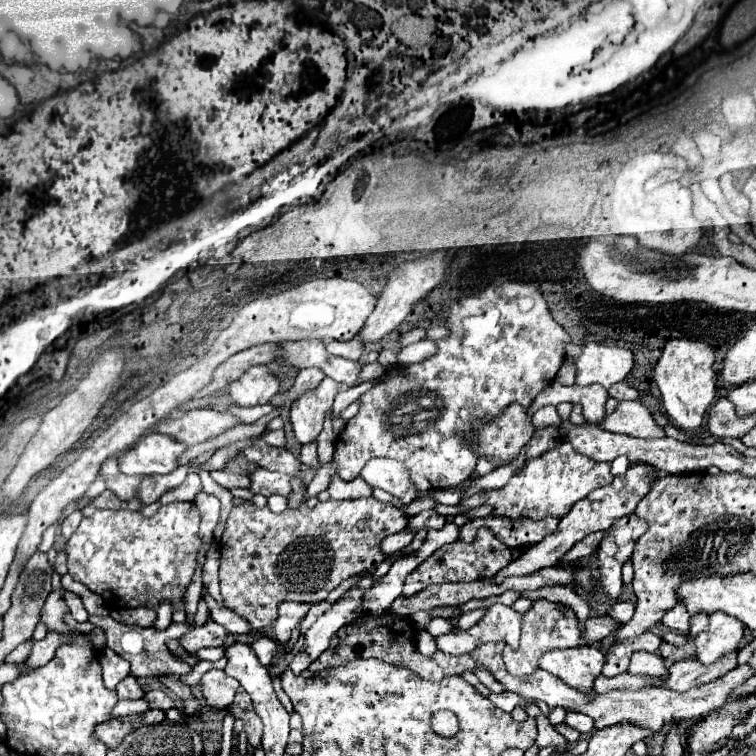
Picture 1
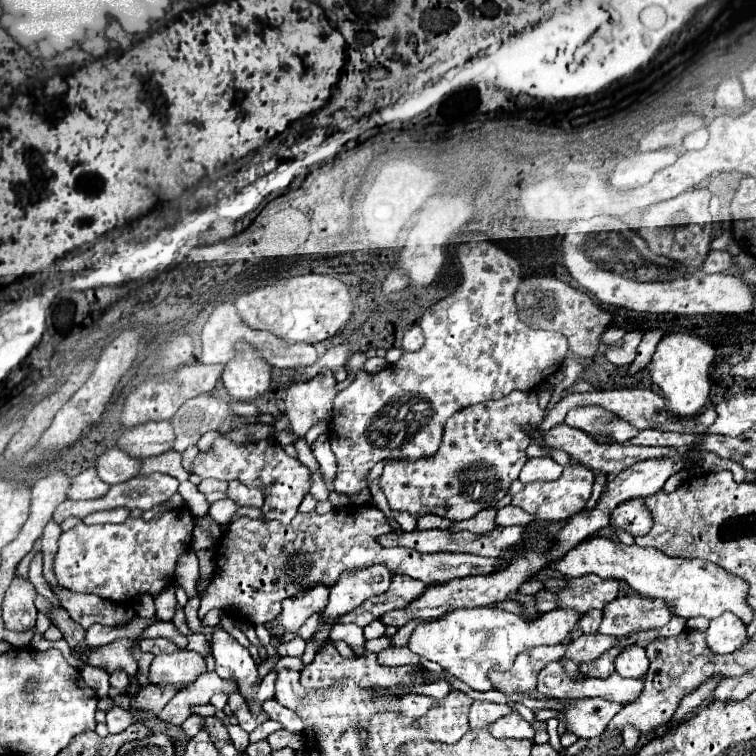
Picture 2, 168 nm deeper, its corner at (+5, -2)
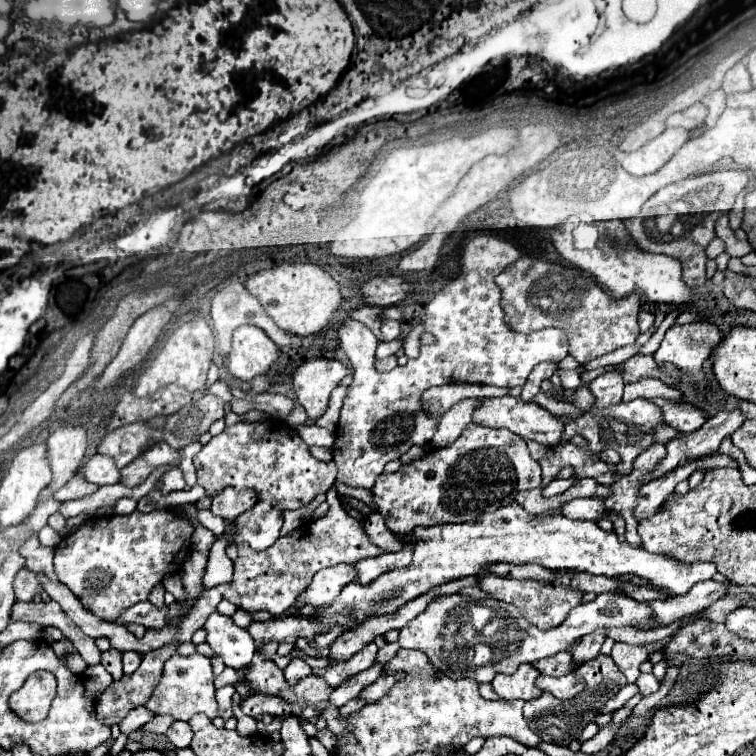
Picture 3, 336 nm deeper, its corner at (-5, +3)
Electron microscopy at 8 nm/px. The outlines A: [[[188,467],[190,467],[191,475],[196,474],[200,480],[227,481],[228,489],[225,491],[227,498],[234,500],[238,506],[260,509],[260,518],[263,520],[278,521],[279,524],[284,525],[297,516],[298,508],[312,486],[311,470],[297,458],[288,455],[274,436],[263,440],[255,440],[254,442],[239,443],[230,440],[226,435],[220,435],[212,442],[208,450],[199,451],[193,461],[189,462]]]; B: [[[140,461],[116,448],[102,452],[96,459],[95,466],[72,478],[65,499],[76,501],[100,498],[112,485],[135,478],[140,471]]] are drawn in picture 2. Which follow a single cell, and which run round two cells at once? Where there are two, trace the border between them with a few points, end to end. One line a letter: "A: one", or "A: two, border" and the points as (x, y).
A: two, border (227, 481), (236, 479), (249, 488), (258, 488), (263, 494), (263, 503), (260, 508)
B: two, border (94, 467), (96, 475), (109, 486)

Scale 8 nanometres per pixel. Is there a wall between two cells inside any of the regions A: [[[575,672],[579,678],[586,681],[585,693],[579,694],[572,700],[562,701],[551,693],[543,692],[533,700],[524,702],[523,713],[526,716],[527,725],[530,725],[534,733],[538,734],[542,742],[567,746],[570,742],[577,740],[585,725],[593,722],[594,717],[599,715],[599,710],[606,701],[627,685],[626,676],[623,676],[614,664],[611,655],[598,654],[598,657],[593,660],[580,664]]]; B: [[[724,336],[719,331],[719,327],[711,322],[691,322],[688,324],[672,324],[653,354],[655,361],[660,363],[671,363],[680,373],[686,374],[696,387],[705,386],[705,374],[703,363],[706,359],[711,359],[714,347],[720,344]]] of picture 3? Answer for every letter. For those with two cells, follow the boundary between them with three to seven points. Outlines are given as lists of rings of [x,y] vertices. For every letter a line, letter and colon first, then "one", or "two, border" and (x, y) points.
A: one
B: one

